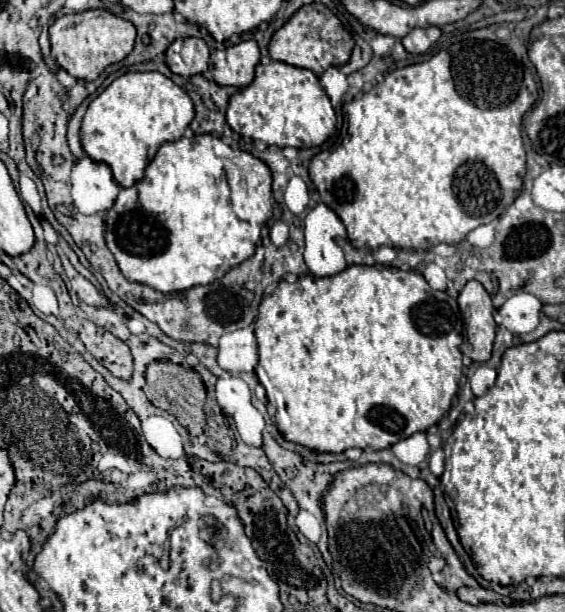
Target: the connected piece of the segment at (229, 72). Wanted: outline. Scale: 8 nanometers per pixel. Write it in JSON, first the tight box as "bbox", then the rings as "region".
{"bbox":[210,40,260,88],"region":[[[246,40],[226,50],[214,50],[210,60],[212,76],[218,84],[242,88],[254,80],[254,68],[260,60],[260,52],[254,40]]]}

